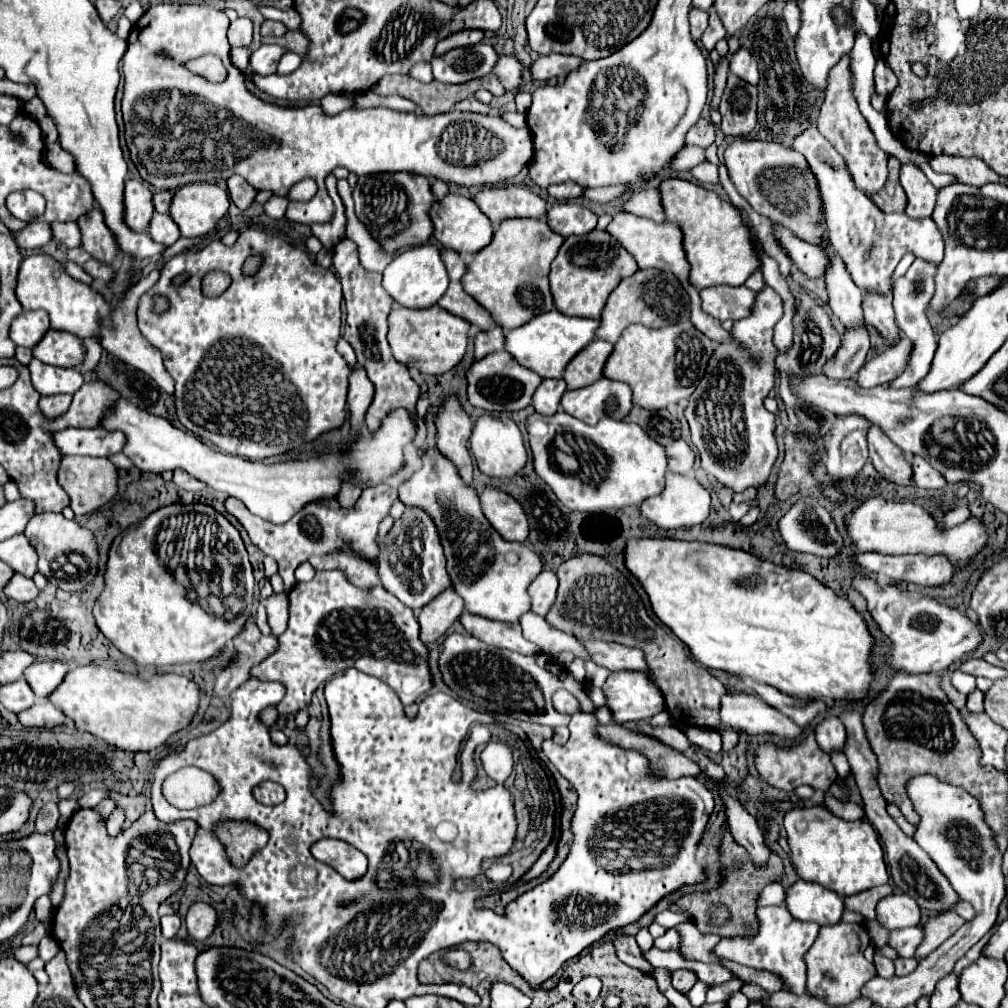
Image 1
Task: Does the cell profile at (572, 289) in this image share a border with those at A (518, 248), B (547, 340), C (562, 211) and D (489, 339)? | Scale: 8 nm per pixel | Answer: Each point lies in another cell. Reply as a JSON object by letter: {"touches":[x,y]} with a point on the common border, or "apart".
{"A":{"touches":[549,273]},"B":{"touches":[574,316]},"C":{"touches":[581,234]},"D":"apart"}

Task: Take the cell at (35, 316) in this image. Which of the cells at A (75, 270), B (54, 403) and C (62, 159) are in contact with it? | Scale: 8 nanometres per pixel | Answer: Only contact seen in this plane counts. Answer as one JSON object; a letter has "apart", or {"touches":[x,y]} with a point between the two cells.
{"A":"apart","B":"apart","C":"apart"}

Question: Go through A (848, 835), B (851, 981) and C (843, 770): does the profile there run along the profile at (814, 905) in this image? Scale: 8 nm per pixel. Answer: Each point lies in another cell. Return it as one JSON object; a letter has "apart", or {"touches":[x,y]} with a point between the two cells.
{"A":{"touches":[823,886]},"B":{"touches":[830,925]},"C":"apart"}

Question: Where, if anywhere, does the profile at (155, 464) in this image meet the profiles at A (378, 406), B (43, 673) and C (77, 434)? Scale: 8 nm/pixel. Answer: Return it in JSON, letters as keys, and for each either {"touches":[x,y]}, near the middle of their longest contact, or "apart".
{"A":{"touches":[388,414]},"B":"apart","C":{"touches":[116,430]}}

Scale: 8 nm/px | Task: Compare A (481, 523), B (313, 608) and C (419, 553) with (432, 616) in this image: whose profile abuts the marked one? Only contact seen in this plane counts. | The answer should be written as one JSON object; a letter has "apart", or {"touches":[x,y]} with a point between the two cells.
{"A":{"touches":[459,596]},"B":{"touches":[419,630]},"C":{"touches":[434,598]}}

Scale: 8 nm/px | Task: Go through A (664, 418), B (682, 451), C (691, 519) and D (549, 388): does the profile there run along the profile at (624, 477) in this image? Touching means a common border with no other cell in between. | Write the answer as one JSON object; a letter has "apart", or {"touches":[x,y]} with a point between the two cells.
{"A":{"touches":[646,431]},"B":{"touches":[667,458]},"C":{"touches":[659,493]},"D":{"touches":[547,415]}}

